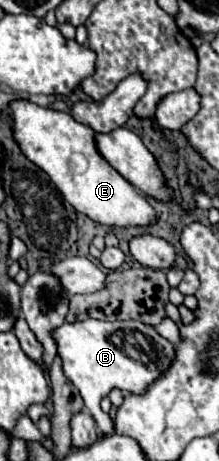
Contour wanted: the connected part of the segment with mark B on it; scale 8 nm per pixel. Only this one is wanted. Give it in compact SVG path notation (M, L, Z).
M87 319L77 323L65 323L55 329L57 351L63 359L63 371L71 383L79 389L85 411L93 415L97 427L103 435L113 433L109 415L99 407L101 399L109 395L111 389L121 389L127 393L145 393L153 379L159 379L173 363L175 345L161 337L153 325L141 321L99 321Z

